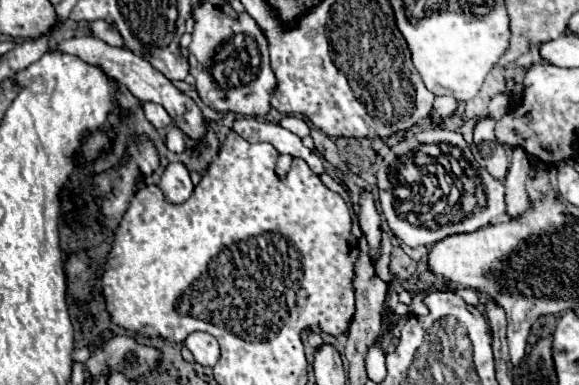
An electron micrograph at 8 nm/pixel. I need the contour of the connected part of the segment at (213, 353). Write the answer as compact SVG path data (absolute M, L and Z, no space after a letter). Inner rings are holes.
M194 331L186 337L186 347L192 351L196 363L204 365L204 367L214 367L216 361L220 359L220 347L218 341L204 331Z

